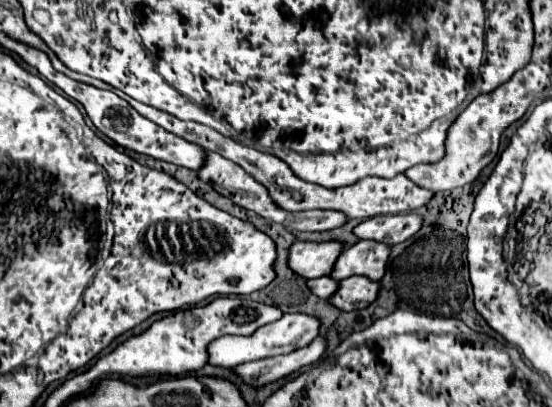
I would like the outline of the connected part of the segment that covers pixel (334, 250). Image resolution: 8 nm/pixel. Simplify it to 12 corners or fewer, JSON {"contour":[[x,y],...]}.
{"contour":[[295,241],[289,267],[305,279],[329,275],[345,243]]}

